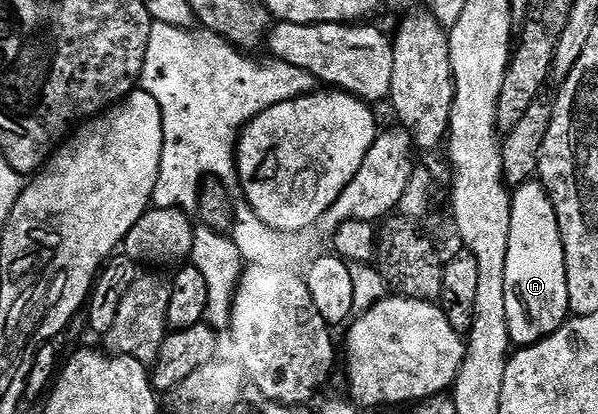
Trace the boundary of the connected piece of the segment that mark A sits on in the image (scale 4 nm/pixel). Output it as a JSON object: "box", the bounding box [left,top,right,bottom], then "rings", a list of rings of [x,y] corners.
{"box":[507,179,570,347],"rings":[[[530,179],[524,185],[516,186],[512,190],[511,200],[511,239],[507,247],[507,327],[509,340],[514,346],[524,347],[533,345],[549,337],[559,326],[565,324],[570,316],[569,296],[567,295],[567,267],[565,266],[565,252],[561,242],[559,223],[555,215],[555,207],[541,186],[540,180]]]}

